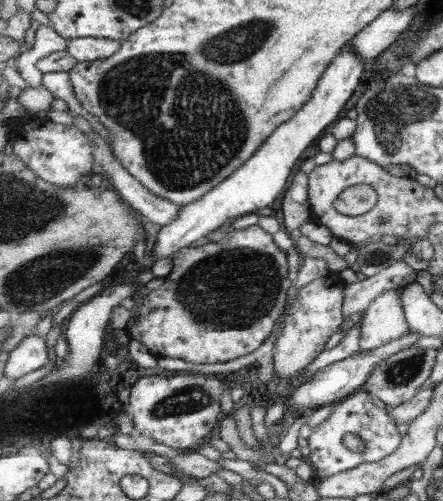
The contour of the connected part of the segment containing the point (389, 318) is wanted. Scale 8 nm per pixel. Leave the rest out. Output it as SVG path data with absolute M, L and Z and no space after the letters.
M401 289L387 291L363 312L359 346L362 351L372 351L400 340L412 330L406 320Z

